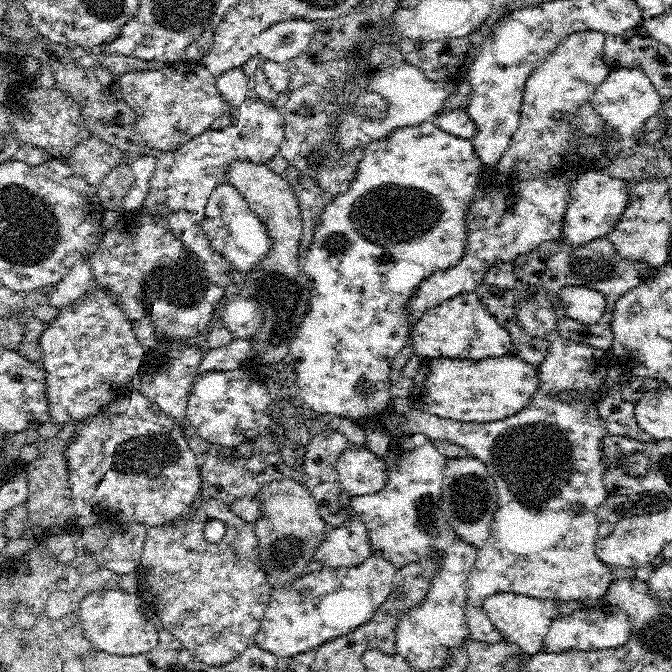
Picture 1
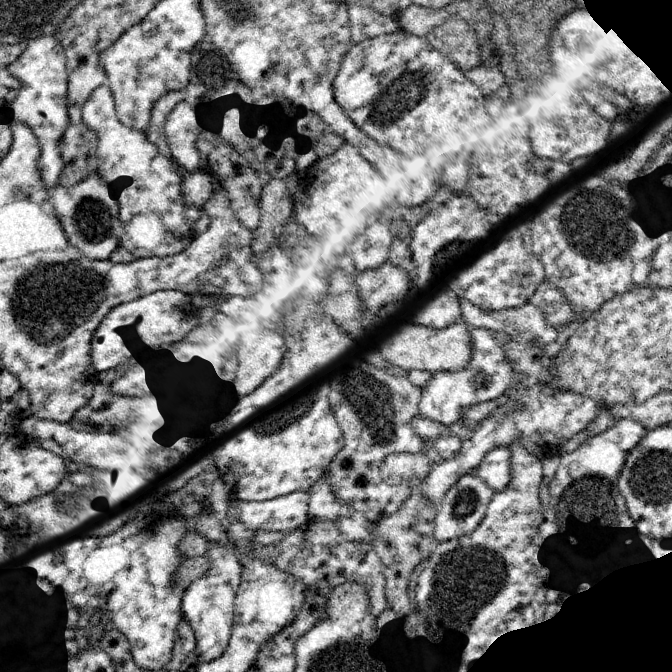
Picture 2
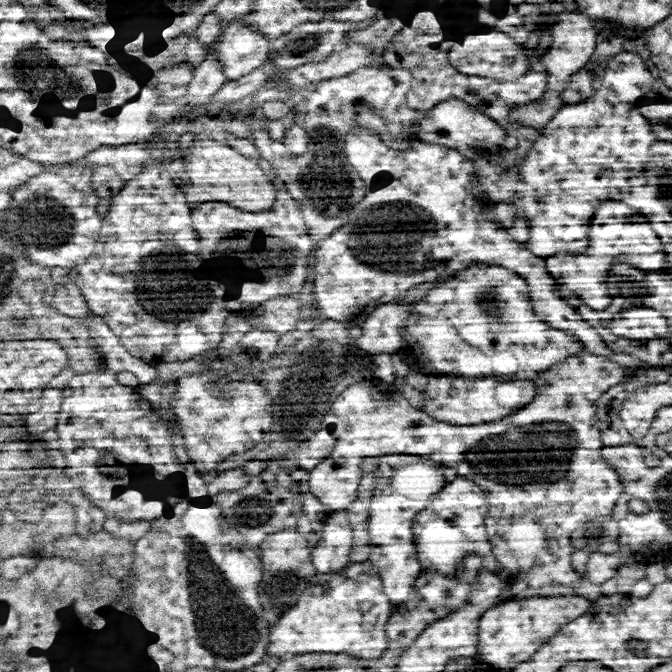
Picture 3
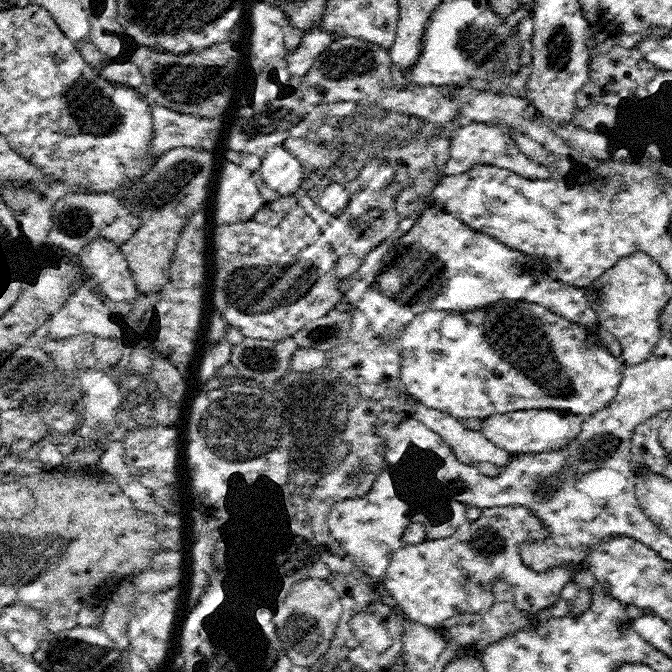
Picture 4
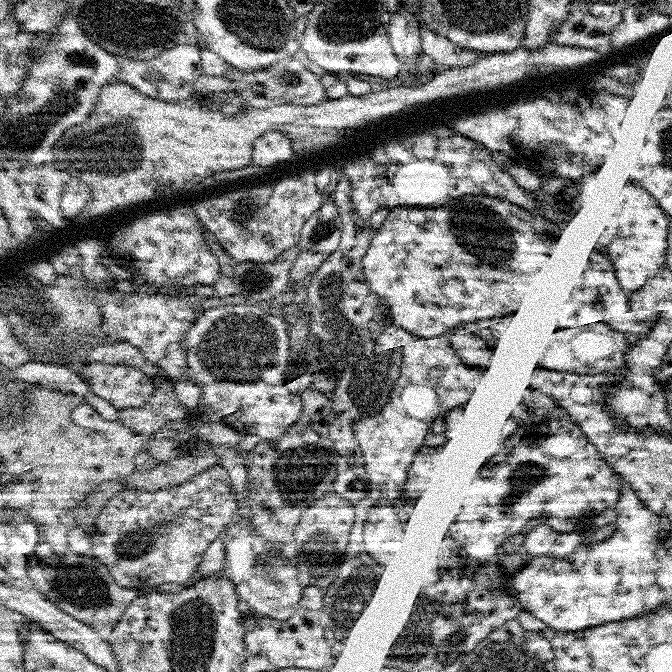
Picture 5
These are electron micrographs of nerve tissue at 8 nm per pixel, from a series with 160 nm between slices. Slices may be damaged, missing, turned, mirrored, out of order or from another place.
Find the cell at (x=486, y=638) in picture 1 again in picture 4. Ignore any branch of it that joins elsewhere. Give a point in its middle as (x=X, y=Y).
(x=585, y=492)

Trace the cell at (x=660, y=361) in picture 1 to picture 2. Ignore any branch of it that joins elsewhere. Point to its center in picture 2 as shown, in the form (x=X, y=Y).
(x=22, y=470)

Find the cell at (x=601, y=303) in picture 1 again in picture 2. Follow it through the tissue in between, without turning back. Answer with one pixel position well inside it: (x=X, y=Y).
(x=104, y=451)

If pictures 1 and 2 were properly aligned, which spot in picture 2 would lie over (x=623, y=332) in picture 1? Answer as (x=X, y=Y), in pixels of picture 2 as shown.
(x=38, y=451)

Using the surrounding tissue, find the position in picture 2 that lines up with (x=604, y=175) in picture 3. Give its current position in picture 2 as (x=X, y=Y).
(x=126, y=547)

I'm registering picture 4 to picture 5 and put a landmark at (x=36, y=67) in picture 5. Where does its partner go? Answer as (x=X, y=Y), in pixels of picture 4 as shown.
(x=92, y=124)

